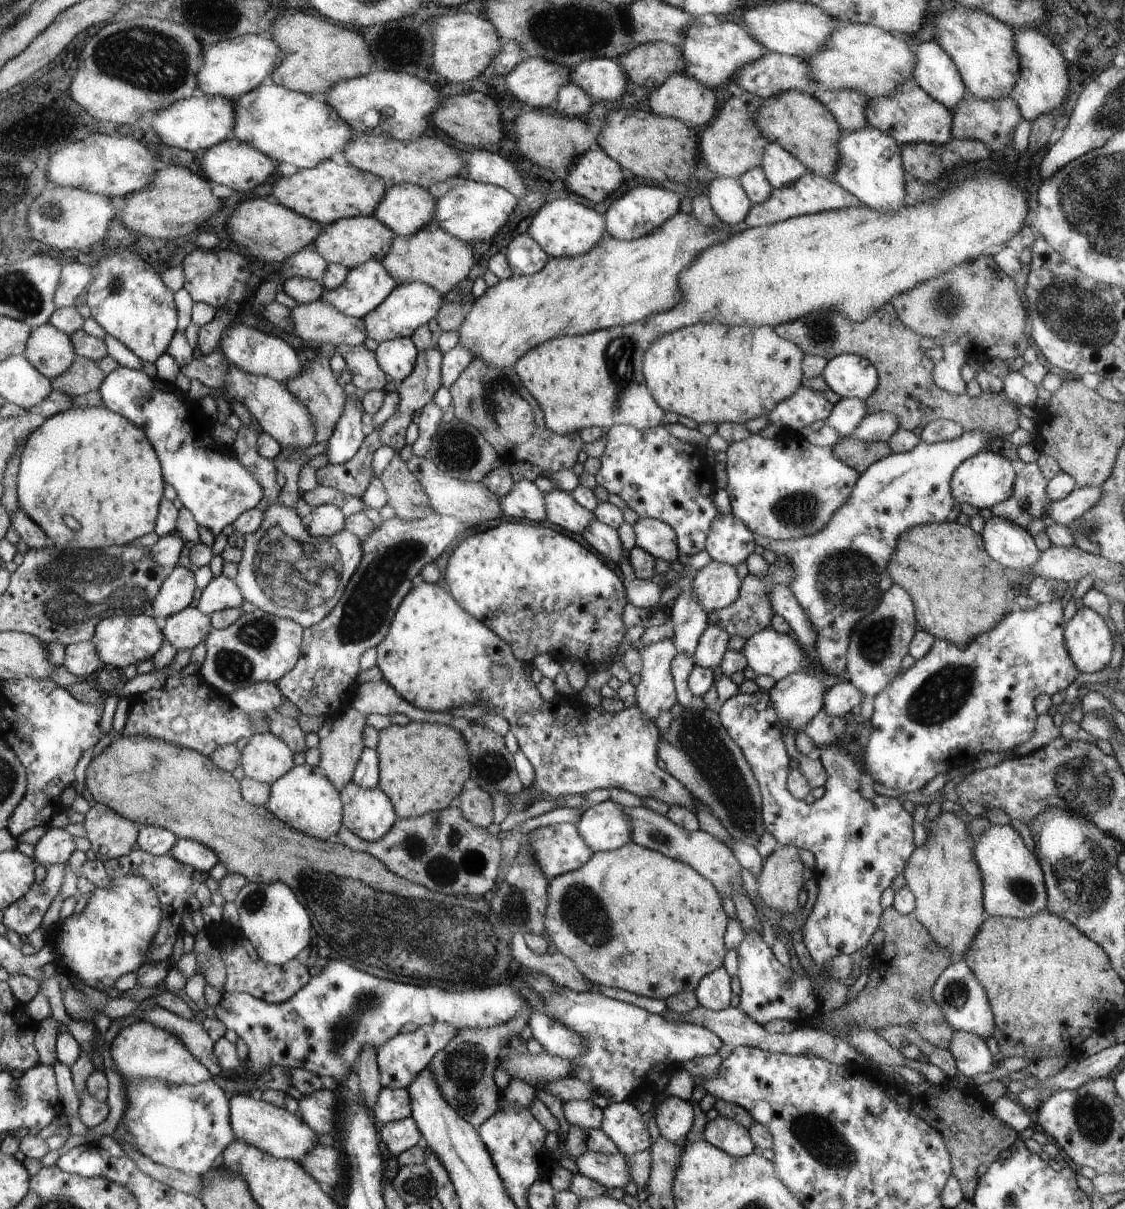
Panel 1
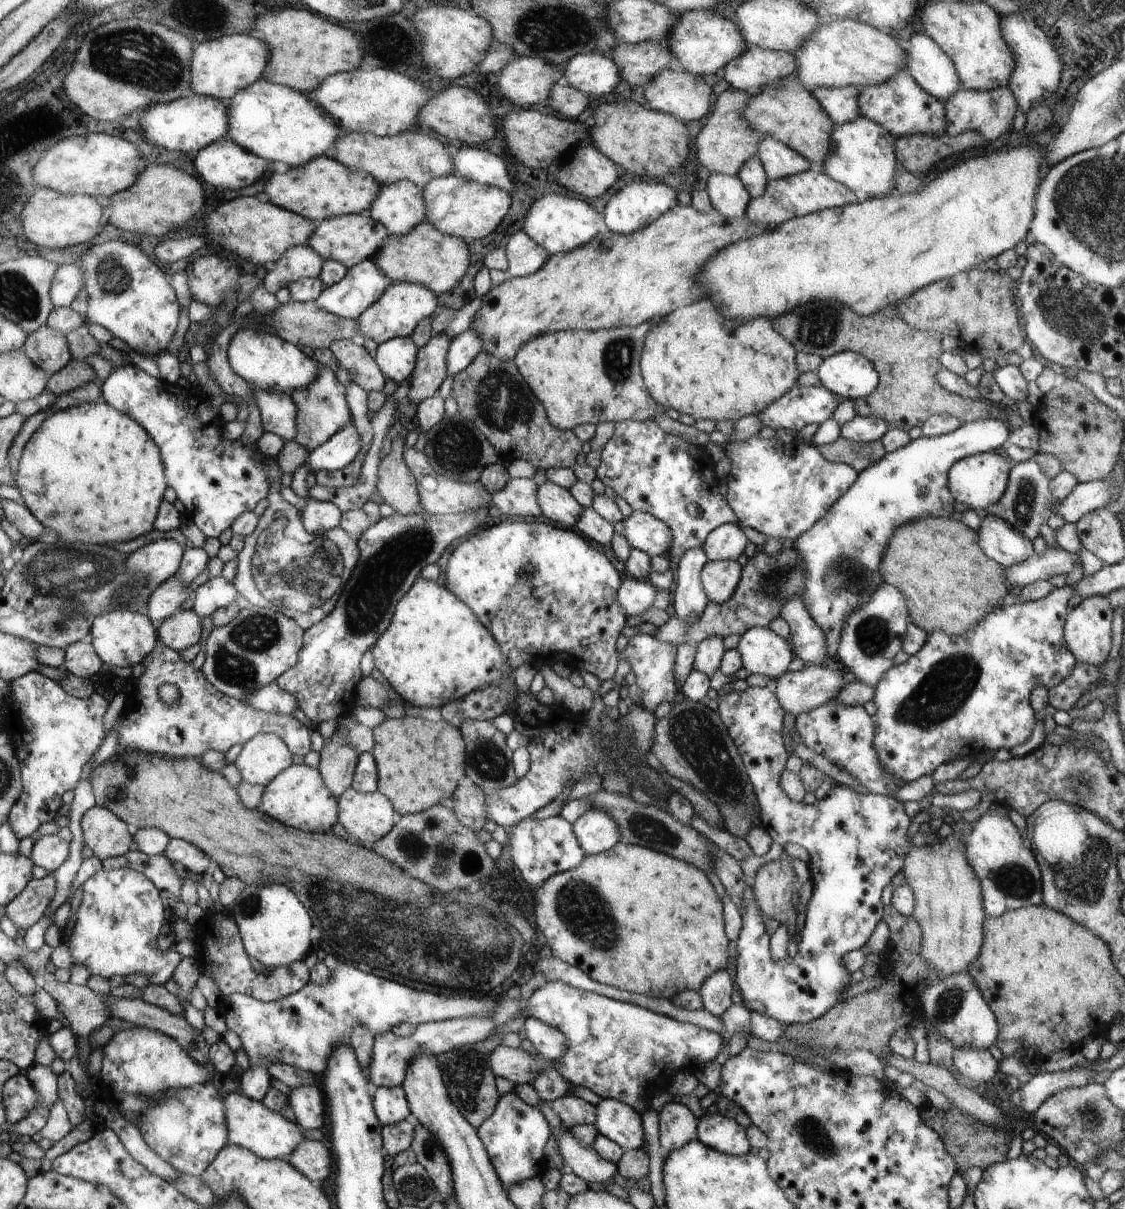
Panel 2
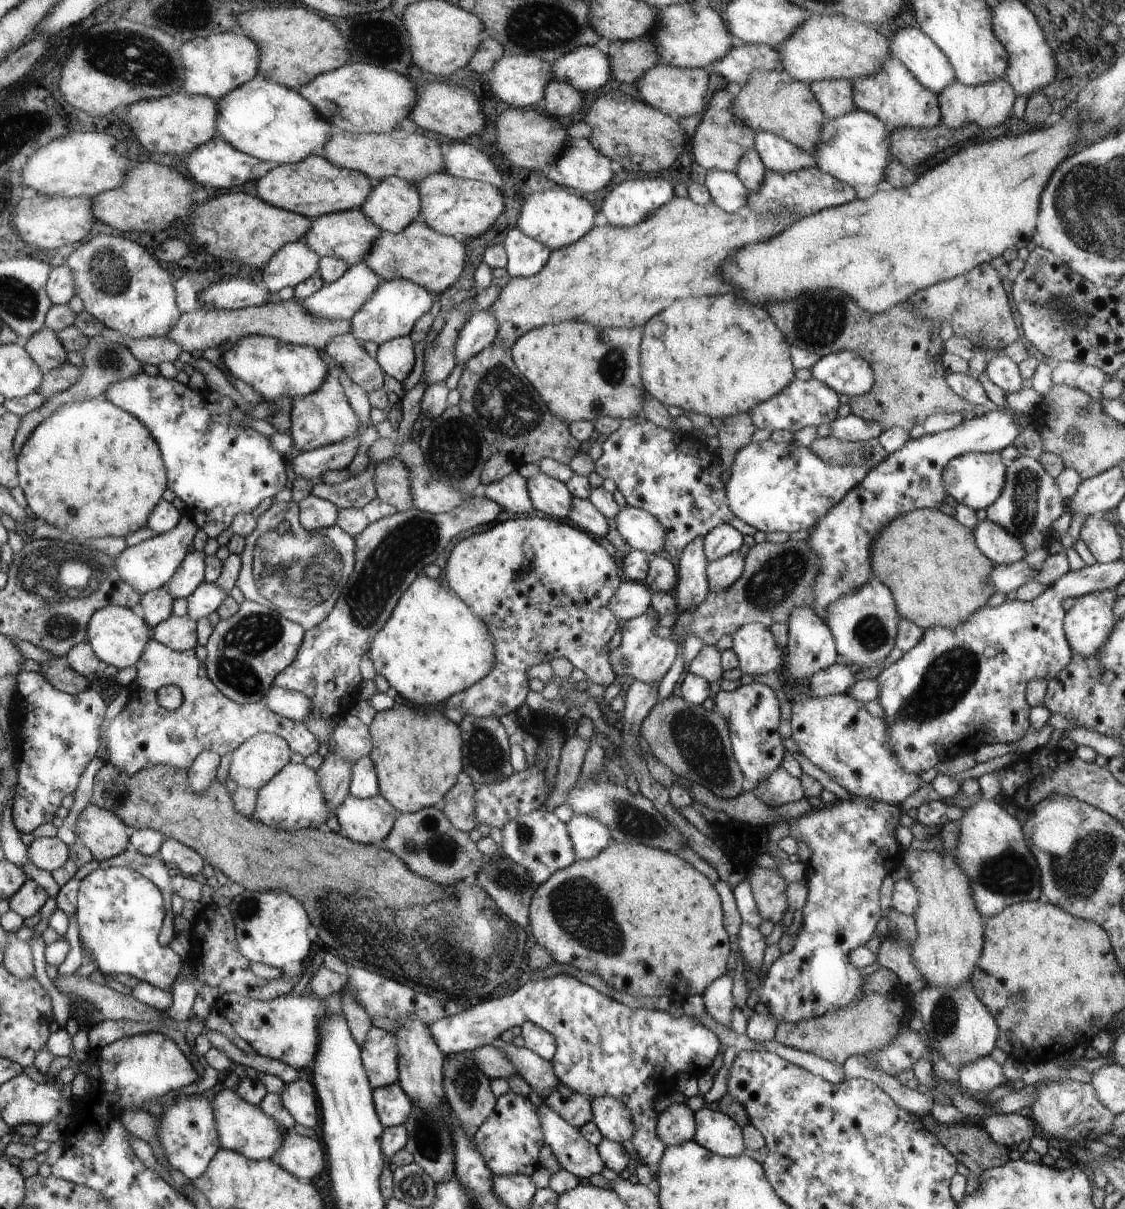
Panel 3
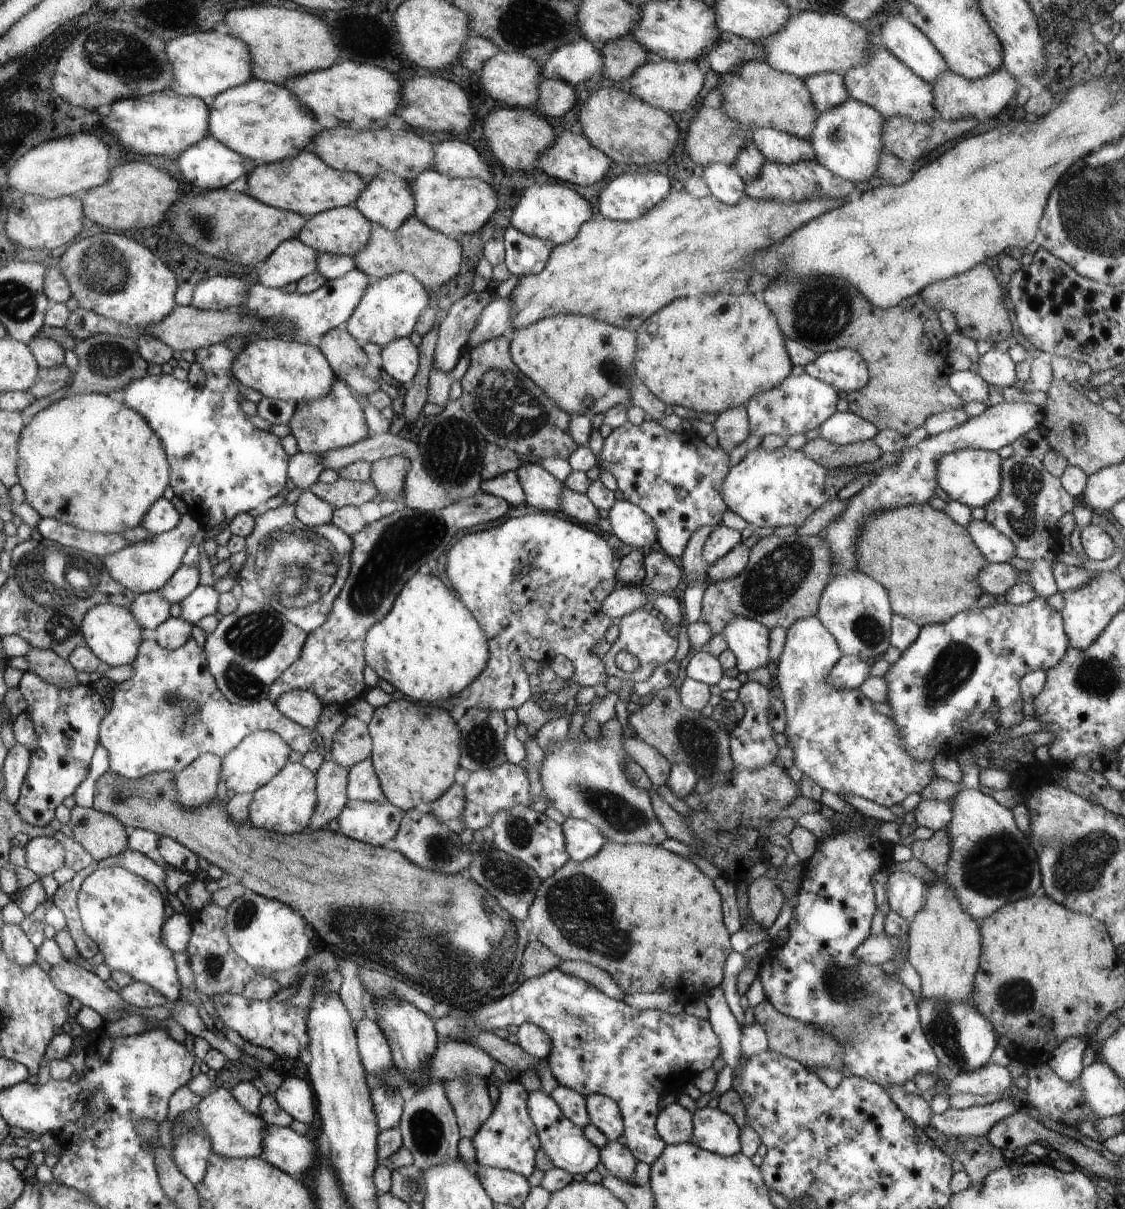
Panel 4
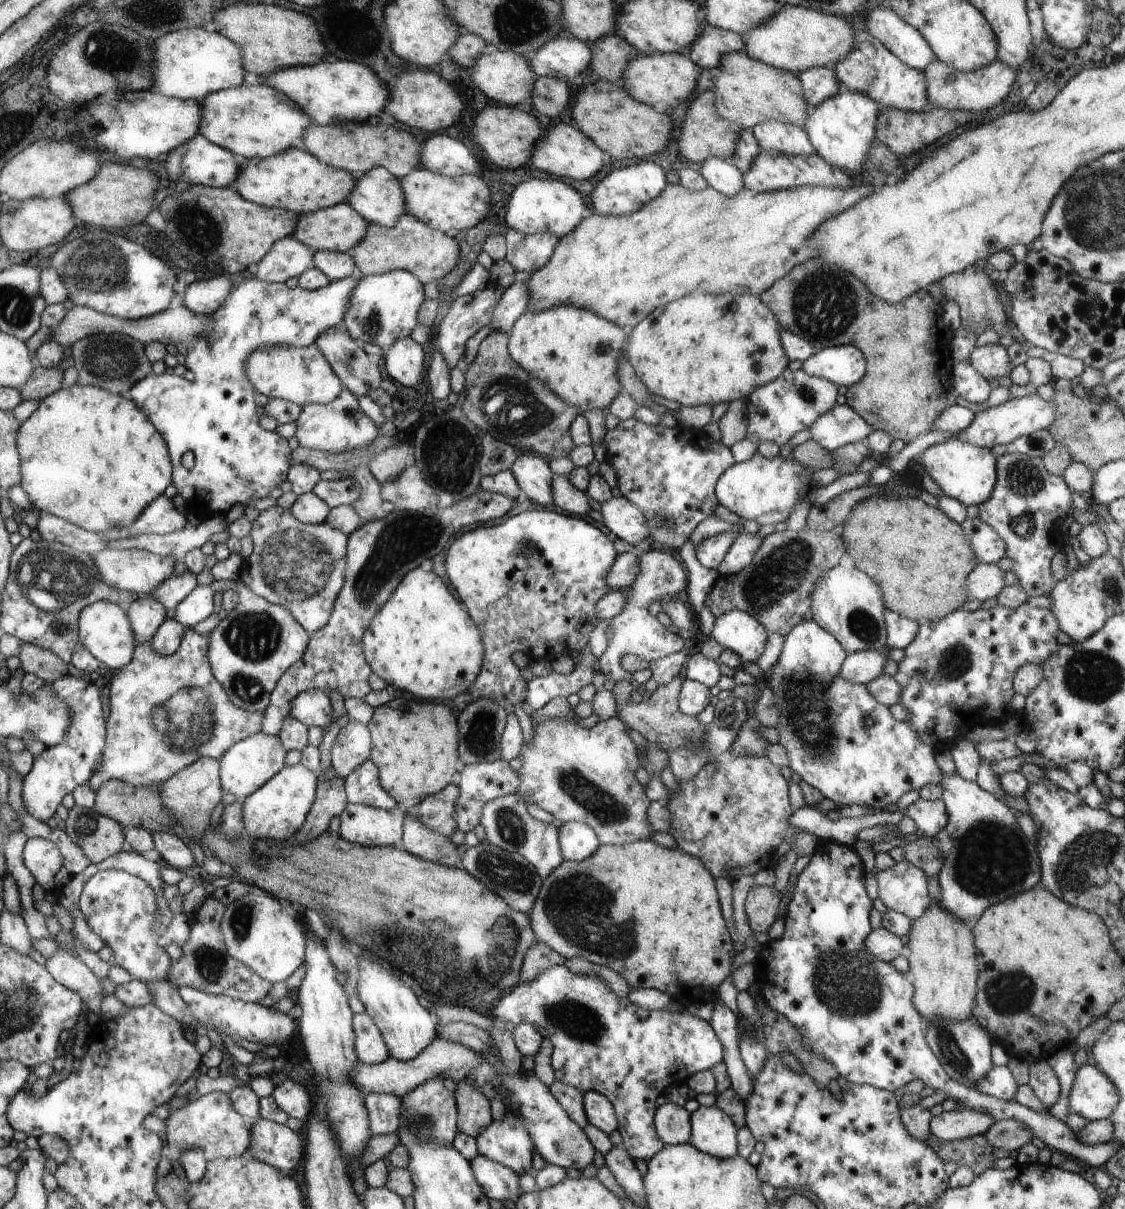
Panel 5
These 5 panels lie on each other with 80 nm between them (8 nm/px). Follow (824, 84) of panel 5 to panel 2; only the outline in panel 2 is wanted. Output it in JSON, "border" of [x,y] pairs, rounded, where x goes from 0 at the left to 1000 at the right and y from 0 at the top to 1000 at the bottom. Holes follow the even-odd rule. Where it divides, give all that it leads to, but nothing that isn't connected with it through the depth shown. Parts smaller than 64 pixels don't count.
{"border":[[[761,70],[745,73],[725,72],[723,79],[737,93],[741,103],[748,103],[757,101],[765,95],[763,84],[764,75],[765,72]]]}

